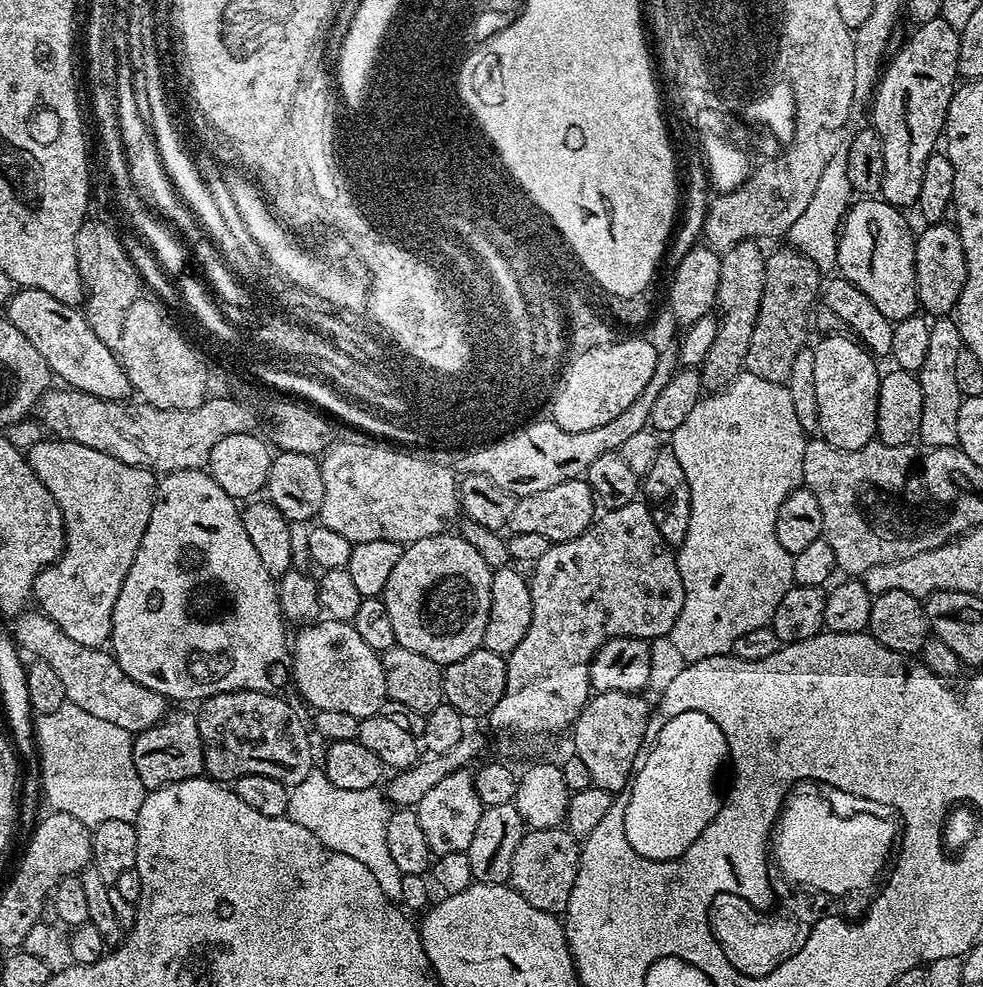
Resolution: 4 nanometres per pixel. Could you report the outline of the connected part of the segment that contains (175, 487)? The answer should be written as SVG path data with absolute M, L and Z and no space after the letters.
M191 468L169 472L159 481L156 490L156 501L150 514L150 522L146 526L146 534L142 534L142 546L138 546L138 554L134 554L134 566L130 566L130 574L126 574L126 582L122 582L122 594L118 594L118 602L114 602L114 618L112 619L112 638L110 651L115 656L118 666L122 666L131 680L146 686L146 690L154 690L167 696L169 701L196 700L203 702L209 696L223 692L270 692L281 691L280 687L290 680L290 636L284 633L286 619L280 611L277 581L262 566L258 554L254 550L250 538L246 534L246 526L242 526L241 509L237 501L214 482L204 468Z

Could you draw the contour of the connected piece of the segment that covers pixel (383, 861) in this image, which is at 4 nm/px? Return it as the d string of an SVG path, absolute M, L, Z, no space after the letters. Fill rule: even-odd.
M314 770L302 778L302 782L291 785L288 794L287 819L298 822L305 830L310 830L322 846L347 854L357 862L362 862L370 874L389 894L398 894L406 886L402 870L394 863L394 857L386 846L386 822L390 811L389 801L379 787L366 790L342 790L326 778L322 770Z

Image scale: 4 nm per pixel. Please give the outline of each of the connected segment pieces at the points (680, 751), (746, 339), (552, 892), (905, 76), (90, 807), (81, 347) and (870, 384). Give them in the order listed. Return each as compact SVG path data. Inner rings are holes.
M684 711L665 720L651 744L628 788L623 832L636 855L672 860L689 849L720 809L722 798L716 782L722 762L728 760L728 743L709 715Z
M739 240L720 257L721 274L718 278L715 303L718 319L714 344L710 346L710 354L706 354L703 365L699 369L705 389L715 390L727 384L744 368L746 350L750 346L750 334L754 334L754 322L758 318L766 282L766 252L765 249L760 249L760 246L754 240Z
M567 827L534 828L525 831L518 850L514 850L514 862L510 862L510 887L530 906L553 914L563 913L570 902L570 890L574 890L574 878L580 865L581 841L568 833Z
M936 19L913 27L912 30L912 37L901 46L896 57L892 56L887 61L871 101L871 123L882 138L882 154L886 154L886 174L882 178L879 195L887 204L893 204L901 210L908 210L908 207L911 209L922 190L922 173L926 170L926 158L930 158L930 154L937 151L941 143L944 120L948 117L950 98L958 87L960 70L960 34L957 29L952 28L945 20Z
M65 702L53 713L35 719L35 738L40 760L42 792L53 811L71 814L89 828L108 821L135 821L148 790L142 786L142 780L134 769L134 738L130 732L87 713L81 707Z
M20 288L9 302L6 315L11 324L26 334L34 350L46 358L53 377L57 381L65 380L69 389L107 400L124 400L129 395L128 372L120 363L119 355L113 345L102 342L102 338L94 334L77 305L58 302L58 298L46 294L46 290Z
M828 334L812 348L814 391L818 393L819 435L830 446L842 450L862 450L873 443L878 418L878 386L882 375L873 356L859 340L848 334Z

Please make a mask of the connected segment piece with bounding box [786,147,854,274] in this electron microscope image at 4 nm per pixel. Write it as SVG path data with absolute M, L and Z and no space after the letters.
M840 147L823 170L818 184L812 194L810 203L806 210L798 216L794 226L790 226L786 233L786 240L793 248L799 249L804 256L816 263L816 268L821 273L828 273L836 268L837 242L840 235L840 227L843 224L844 216L851 207L854 200L854 193L850 186L850 178L847 177L847 149Z

